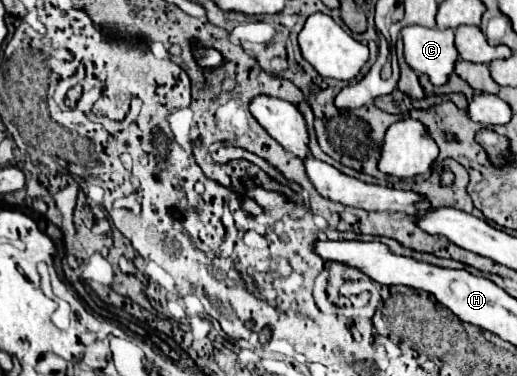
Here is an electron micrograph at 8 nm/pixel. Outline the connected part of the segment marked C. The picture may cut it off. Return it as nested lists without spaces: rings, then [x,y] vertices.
[[[406,26],[402,30],[402,40],[404,58],[412,70],[416,70],[416,74],[428,74],[432,84],[444,84],[458,60],[454,30]]]

